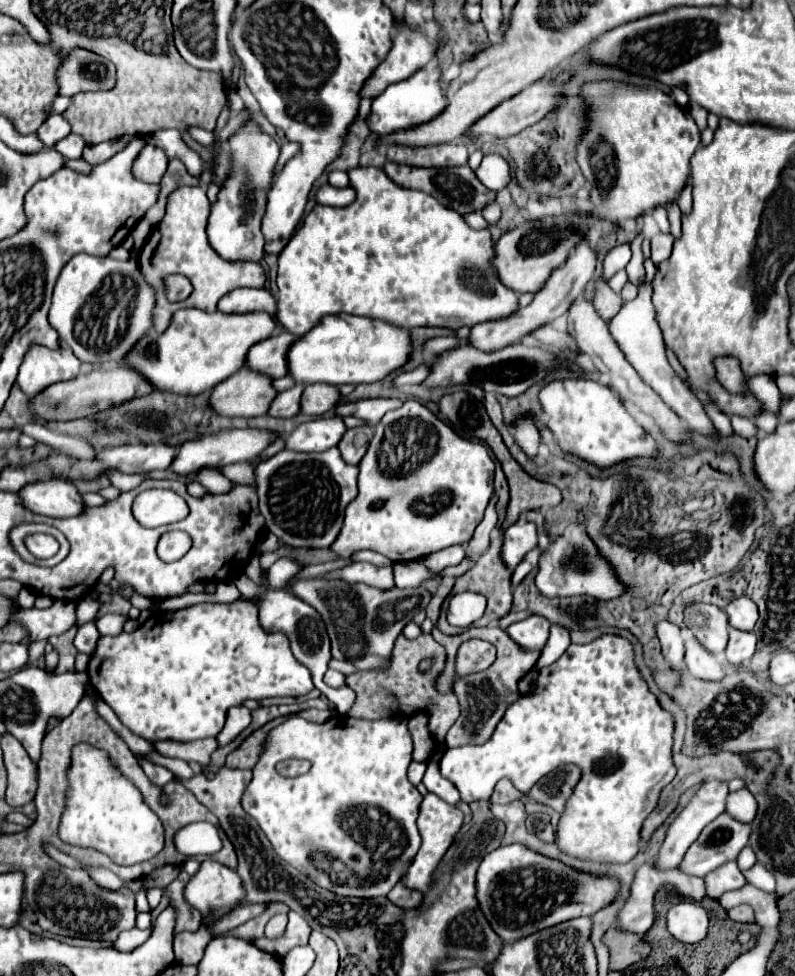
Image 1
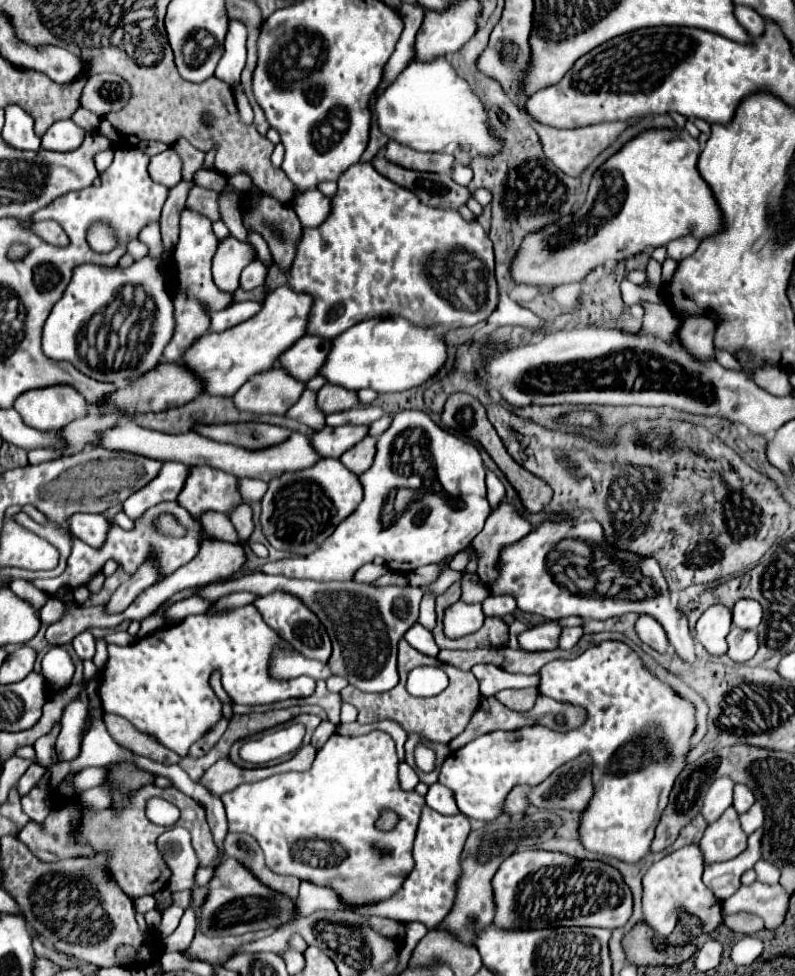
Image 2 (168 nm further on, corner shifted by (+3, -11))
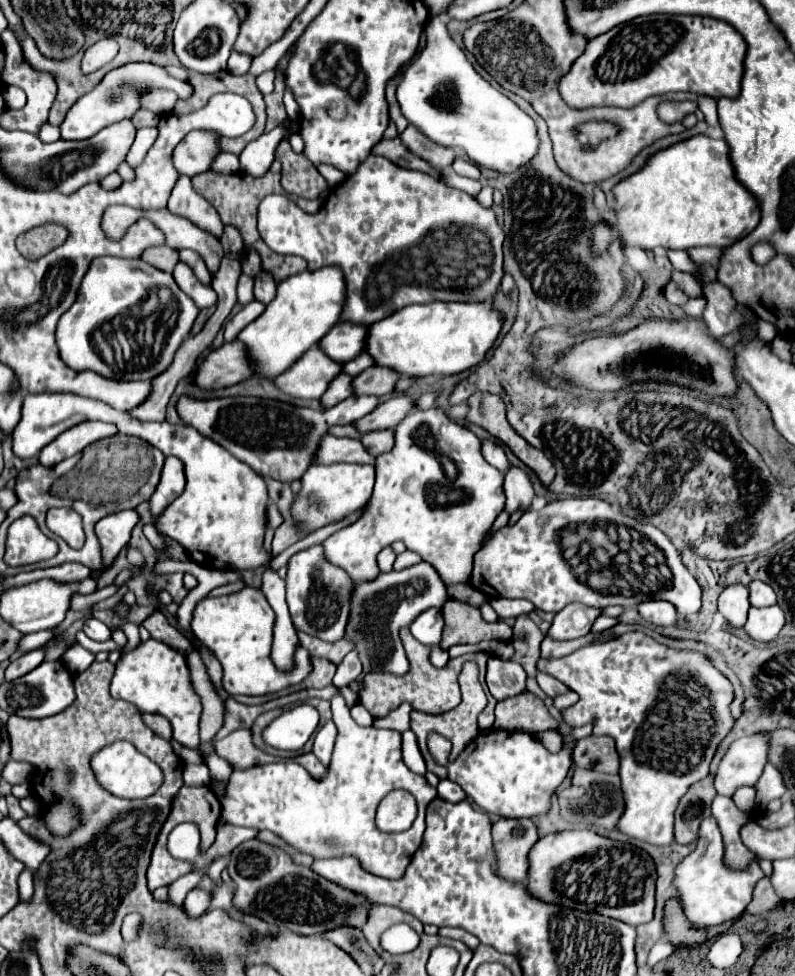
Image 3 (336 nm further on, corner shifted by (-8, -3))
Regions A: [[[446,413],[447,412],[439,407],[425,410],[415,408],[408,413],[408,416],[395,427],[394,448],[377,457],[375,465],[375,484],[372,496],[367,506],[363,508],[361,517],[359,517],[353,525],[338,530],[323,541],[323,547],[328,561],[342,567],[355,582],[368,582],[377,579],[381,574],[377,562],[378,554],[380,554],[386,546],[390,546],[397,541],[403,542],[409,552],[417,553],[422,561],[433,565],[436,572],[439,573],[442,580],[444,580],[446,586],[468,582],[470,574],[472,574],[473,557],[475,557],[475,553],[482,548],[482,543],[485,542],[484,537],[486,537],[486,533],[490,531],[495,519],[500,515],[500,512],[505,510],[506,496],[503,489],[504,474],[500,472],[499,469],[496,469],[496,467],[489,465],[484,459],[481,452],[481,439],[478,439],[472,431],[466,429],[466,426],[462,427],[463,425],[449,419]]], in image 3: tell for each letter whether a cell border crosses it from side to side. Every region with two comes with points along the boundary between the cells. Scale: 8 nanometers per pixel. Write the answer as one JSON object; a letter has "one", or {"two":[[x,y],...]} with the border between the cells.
{"A":"one"}

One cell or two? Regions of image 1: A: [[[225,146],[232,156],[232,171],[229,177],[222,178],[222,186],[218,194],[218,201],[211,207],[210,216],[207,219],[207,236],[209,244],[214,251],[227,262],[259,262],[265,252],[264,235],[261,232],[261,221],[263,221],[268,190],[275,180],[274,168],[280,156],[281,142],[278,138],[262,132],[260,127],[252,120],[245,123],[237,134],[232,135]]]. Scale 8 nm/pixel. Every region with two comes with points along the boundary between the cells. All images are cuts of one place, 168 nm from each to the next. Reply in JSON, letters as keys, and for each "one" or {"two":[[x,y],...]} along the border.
{"A":"one"}

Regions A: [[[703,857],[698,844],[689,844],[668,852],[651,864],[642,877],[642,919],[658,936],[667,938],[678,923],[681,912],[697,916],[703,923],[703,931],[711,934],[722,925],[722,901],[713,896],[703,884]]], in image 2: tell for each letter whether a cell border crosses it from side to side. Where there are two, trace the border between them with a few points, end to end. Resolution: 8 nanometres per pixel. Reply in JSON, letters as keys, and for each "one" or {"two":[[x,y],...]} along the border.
{"A":"one"}

